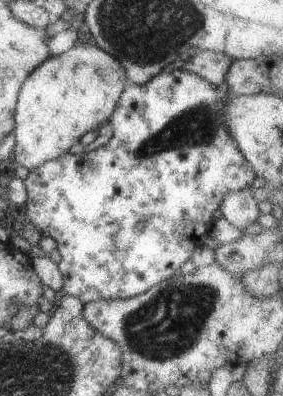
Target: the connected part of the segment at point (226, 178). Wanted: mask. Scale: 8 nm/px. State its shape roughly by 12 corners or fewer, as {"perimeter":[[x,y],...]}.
{"perimeter":[[128,83],[107,144],[27,171],[65,294],[144,293],[255,171],[224,91]]}

